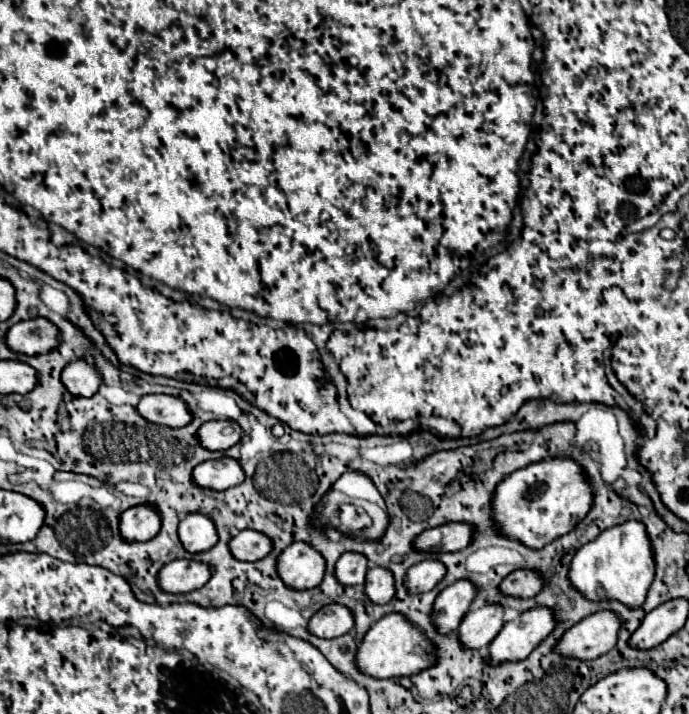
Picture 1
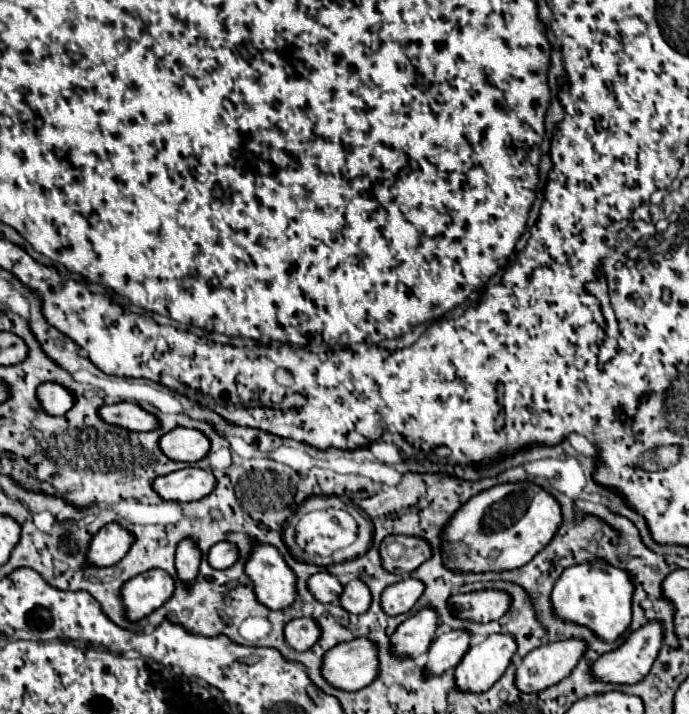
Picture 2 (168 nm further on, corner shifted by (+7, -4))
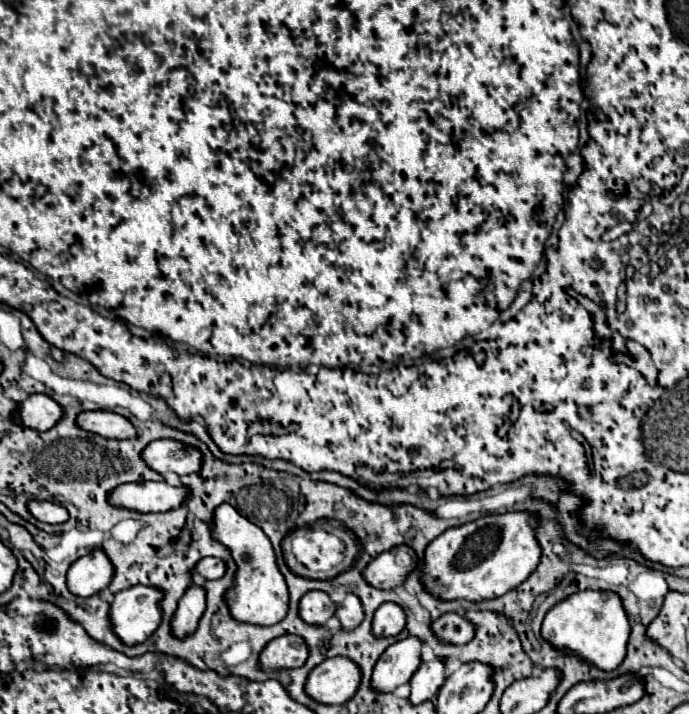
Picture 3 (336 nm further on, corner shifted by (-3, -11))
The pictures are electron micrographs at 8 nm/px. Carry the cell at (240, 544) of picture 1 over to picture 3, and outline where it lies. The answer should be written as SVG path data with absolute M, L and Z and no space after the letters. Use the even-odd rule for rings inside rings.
M206 557L196 563L196 567L192 569L192 575L200 575L208 581L208 579L220 579L224 575L224 571L226 571L226 565L220 559Z

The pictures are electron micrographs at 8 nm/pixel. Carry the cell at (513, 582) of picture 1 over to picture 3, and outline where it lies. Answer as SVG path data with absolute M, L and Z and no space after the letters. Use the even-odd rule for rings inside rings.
M446 613L440 619L436 619L430 625L430 631L436 639L450 645L464 645L474 637L474 627L466 617L460 617L456 613Z

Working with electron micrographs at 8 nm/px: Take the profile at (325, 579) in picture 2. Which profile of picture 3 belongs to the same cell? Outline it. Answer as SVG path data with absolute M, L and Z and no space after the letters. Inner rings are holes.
M310 591L300 599L298 617L308 625L324 625L334 615L336 603L324 591Z

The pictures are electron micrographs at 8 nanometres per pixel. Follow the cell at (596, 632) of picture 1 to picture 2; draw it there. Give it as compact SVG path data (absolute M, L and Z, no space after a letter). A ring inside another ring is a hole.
M582 638L550 642L532 650L516 670L516 686L522 692L540 692L566 678L586 654L588 644Z

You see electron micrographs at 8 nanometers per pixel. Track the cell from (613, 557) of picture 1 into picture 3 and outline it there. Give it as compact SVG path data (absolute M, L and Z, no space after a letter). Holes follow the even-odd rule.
M604 591L574 593L548 611L542 623L542 639L558 651L572 651L584 663L602 671L614 671L626 657L630 625L620 597Z

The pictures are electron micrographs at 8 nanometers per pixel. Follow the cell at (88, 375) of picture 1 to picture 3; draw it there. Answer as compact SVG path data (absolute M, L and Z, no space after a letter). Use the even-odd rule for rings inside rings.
M28 395L24 401L20 401L12 419L34 431L48 431L60 417L62 407L48 395Z

